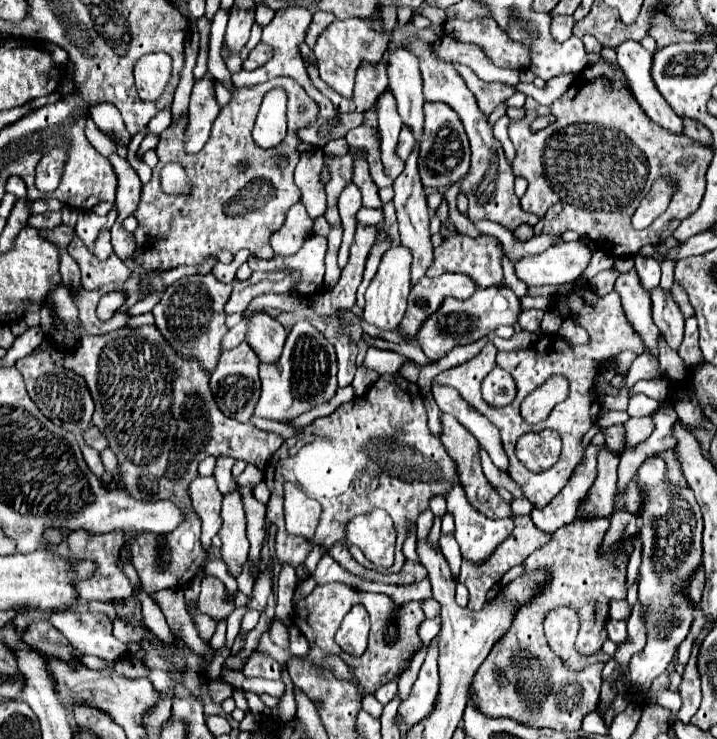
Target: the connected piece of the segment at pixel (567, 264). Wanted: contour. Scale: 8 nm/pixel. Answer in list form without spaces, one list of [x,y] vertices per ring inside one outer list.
[[[559,242],[543,254],[515,262],[515,276],[533,286],[559,286],[575,282],[589,264],[589,248],[581,242]]]

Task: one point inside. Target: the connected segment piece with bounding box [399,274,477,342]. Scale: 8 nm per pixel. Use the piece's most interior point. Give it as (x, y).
(427, 295)

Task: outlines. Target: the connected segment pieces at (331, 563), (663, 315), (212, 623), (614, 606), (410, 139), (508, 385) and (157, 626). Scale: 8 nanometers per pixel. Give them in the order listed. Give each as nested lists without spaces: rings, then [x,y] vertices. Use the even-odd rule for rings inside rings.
[[[323,554],[313,578],[315,582],[349,582],[349,572],[337,566],[337,562],[329,554]]]
[[[655,286],[651,290],[651,302],[653,302],[651,310],[653,310],[655,326],[665,334],[665,338],[669,340],[669,346],[677,350],[683,338],[683,320],[685,320],[679,306],[675,304],[671,292],[663,290],[661,286]]]
[[[195,610],[195,622],[197,622],[197,632],[199,632],[199,636],[201,636],[205,642],[209,642],[211,636],[213,636],[213,632],[215,632],[217,620],[205,618],[205,614],[201,614],[199,610]]]
[[[627,600],[611,602],[611,618],[615,618],[615,620],[627,620],[629,616],[631,616],[631,608],[629,608]]]
[[[403,126],[401,128],[401,134],[399,134],[399,144],[397,144],[397,154],[401,160],[407,160],[407,156],[413,152],[415,148],[415,136],[411,132],[409,126]]]
[[[493,368],[483,380],[483,400],[489,406],[505,406],[513,402],[517,394],[511,374],[503,368]]]
[[[139,581],[137,590],[139,591],[139,600],[142,601],[142,615],[145,624],[165,644],[175,645],[175,637],[171,634],[170,628],[166,623],[166,619],[157,604],[142,589]]]

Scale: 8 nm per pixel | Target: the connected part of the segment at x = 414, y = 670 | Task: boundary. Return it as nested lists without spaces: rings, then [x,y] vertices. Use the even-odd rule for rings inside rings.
[[[425,646],[425,650],[421,650],[421,652],[413,658],[413,664],[411,664],[411,668],[407,670],[407,674],[399,678],[399,684],[397,684],[397,686],[399,686],[399,690],[397,690],[397,694],[399,694],[399,700],[401,700],[401,702],[405,702],[405,700],[409,698],[411,686],[413,686],[413,682],[415,682],[417,674],[419,674],[419,668],[421,668],[421,664],[423,664],[423,658],[425,658],[427,650],[429,650],[429,646]]]

